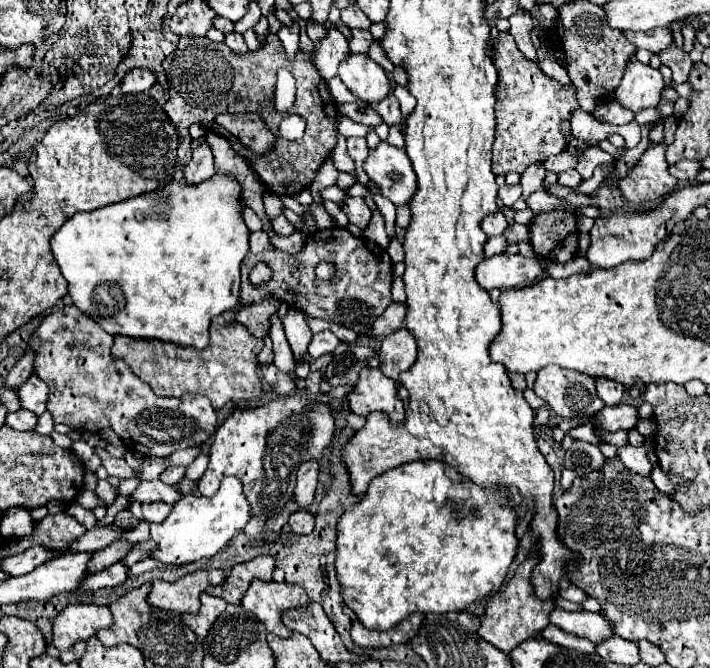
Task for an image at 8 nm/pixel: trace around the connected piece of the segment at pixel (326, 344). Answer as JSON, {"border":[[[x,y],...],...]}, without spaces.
{"border":[[[331,331],[317,333],[317,335],[313,335],[313,341],[309,345],[309,355],[315,359],[315,357],[321,357],[325,353],[333,353],[337,345],[339,345],[339,339]]]}

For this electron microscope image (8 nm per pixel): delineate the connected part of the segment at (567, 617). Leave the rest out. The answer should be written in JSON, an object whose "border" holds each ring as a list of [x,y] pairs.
{"border":[[[555,607],[551,611],[549,621],[553,625],[557,625],[559,629],[579,635],[579,637],[587,637],[593,643],[605,641],[609,637],[613,637],[613,629],[611,623],[607,623],[607,619],[599,613],[587,613],[587,611],[565,611],[561,607]]]}

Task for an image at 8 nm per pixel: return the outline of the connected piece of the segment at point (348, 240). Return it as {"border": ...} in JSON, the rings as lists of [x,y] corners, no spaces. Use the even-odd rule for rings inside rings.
{"border":[[[331,227],[323,231],[313,231],[307,237],[307,243],[301,253],[289,255],[279,249],[263,251],[259,255],[249,253],[243,259],[241,267],[241,293],[239,301],[243,305],[257,303],[267,297],[275,297],[289,307],[295,307],[303,311],[307,317],[319,317],[325,321],[339,323],[347,329],[353,329],[357,335],[365,335],[371,321],[375,321],[377,315],[381,315],[391,305],[391,283],[385,277],[393,277],[393,263],[385,249],[381,249],[377,243],[369,241],[367,237],[353,237],[343,227]],[[265,261],[273,269],[271,283],[263,287],[253,287],[249,283],[249,271],[255,263]],[[321,261],[331,261],[337,265],[337,275],[331,281],[321,281],[315,275],[315,267]]]}

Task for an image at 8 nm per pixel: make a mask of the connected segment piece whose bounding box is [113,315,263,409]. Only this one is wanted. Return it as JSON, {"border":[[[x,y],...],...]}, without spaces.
{"border":[[[223,315],[211,323],[211,343],[207,349],[177,347],[161,341],[135,341],[129,337],[115,337],[113,355],[123,359],[157,395],[181,397],[183,393],[199,393],[211,399],[215,409],[221,409],[227,401],[253,399],[261,395],[259,361],[257,353],[263,349],[263,341],[253,337],[249,329],[237,321],[227,321]]]}

